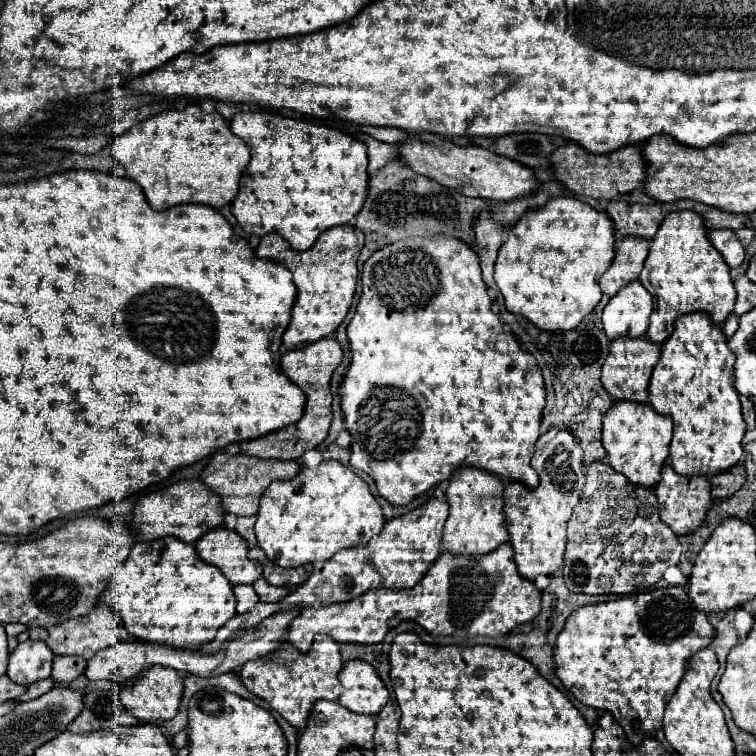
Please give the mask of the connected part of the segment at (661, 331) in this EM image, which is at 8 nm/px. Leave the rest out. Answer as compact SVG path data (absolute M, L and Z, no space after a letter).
M674 211L662 221L656 237L650 241L650 253L640 273L640 281L654 295L654 311L646 335L658 345L668 337L680 315L704 311L720 325L734 309L736 289L730 279L730 267L706 233L708 229L698 213Z

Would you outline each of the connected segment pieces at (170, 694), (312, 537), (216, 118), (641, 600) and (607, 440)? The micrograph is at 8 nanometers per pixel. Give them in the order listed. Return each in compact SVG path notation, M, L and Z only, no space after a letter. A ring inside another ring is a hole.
M152 665L148 669L144 669L138 677L134 677L128 683L122 683L119 692L122 705L134 713L134 717L138 717L144 723L154 723L160 719L172 719L178 711L178 703L182 697L182 679L178 677L176 669L168 669L168 667L160 667L160 665Z
M334 459L322 461L316 469L302 467L292 481L272 481L260 499L256 517L258 545L280 567L326 561L338 549L366 545L386 521L368 483Z
M198 103L186 105L180 111L172 109L148 117L146 121L128 129L124 135L116 136L110 145L110 152L118 165L126 167L128 177L140 183L146 201L154 211L164 211L168 207L184 205L184 203L208 205L214 209L222 209L224 205L230 205L238 193L240 175L250 161L250 149L244 145L244 141L240 141L236 135L230 133L228 121L218 111L206 113Z
M682 585L652 589L652 591L636 593L630 597L596 603L596 605L584 605L566 619L564 629L556 637L556 647L554 647L556 675L562 681L562 685L580 703L610 711L628 733L628 739L636 743L636 741L642 741L644 735L650 735L662 727L662 713L664 713L666 701L672 697L672 693L676 691L684 675L686 659L692 653L708 647L714 633L716 631L710 625L708 615L698 611L690 603L686 595L686 587ZM632 721L638 721L636 725L638 733L634 733L634 727L630 725Z
M616 401L602 419L602 445L608 463L626 475L634 485L654 487L660 481L660 469L668 459L668 445L672 439L672 417L656 413L648 403Z

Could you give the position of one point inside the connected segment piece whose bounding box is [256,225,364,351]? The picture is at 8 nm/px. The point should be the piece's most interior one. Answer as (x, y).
(325, 275)

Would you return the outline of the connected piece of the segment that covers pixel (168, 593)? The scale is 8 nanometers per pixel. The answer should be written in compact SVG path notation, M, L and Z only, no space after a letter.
M162 537L154 541L136 543L126 563L120 569L116 569L112 583L116 587L116 605L120 609L124 627L130 635L142 641L160 643L174 649L196 647L212 641L218 629L236 615L236 597L230 581L220 573L220 569L202 561L194 545L178 541L176 537Z

